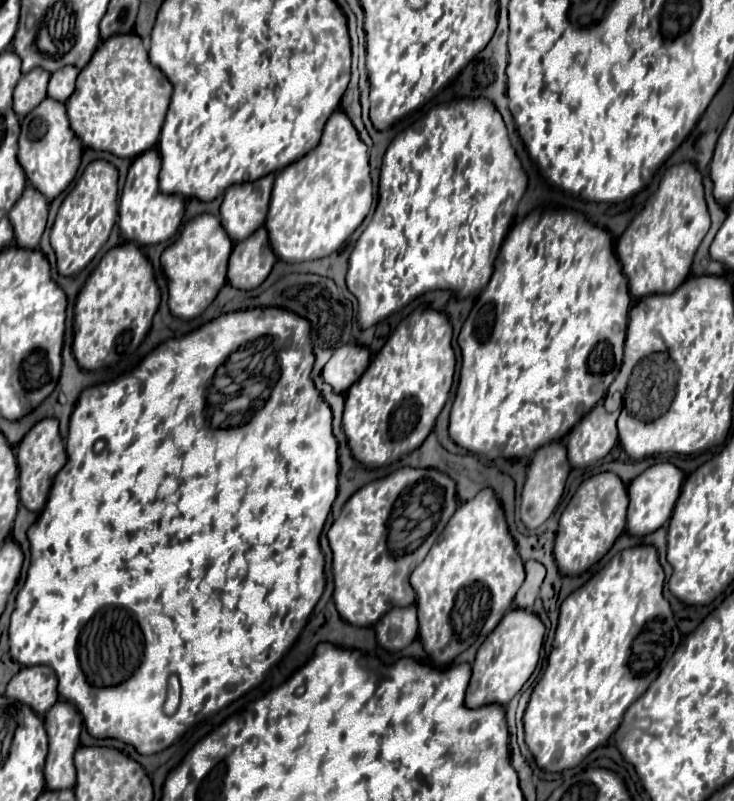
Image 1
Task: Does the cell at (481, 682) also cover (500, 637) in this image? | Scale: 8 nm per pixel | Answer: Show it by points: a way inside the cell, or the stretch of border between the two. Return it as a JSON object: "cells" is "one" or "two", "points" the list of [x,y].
{"cells":"one","points":[[491,670],[506,653]]}

